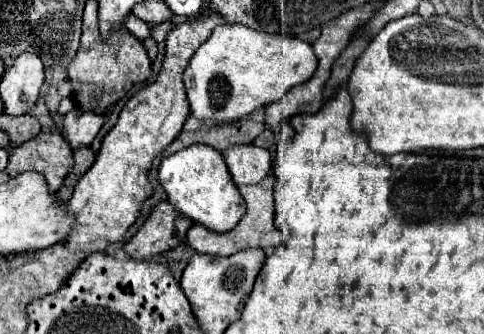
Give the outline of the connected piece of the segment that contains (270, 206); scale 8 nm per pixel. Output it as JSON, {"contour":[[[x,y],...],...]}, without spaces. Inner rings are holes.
{"contour":[[[268,174],[262,182],[258,184],[250,184],[250,186],[240,186],[238,188],[240,194],[244,196],[246,202],[246,214],[242,216],[240,224],[226,232],[226,234],[214,234],[198,224],[194,224],[188,230],[188,246],[194,248],[196,252],[202,254],[212,254],[212,256],[232,256],[234,252],[242,250],[242,248],[252,248],[252,246],[260,246],[260,248],[276,248],[282,242],[280,230],[274,226],[274,176]]]}

